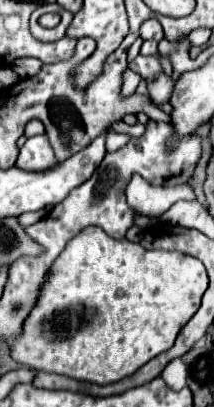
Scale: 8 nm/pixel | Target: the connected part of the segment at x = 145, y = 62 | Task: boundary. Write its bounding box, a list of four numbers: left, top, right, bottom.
[129,55,163,81]

